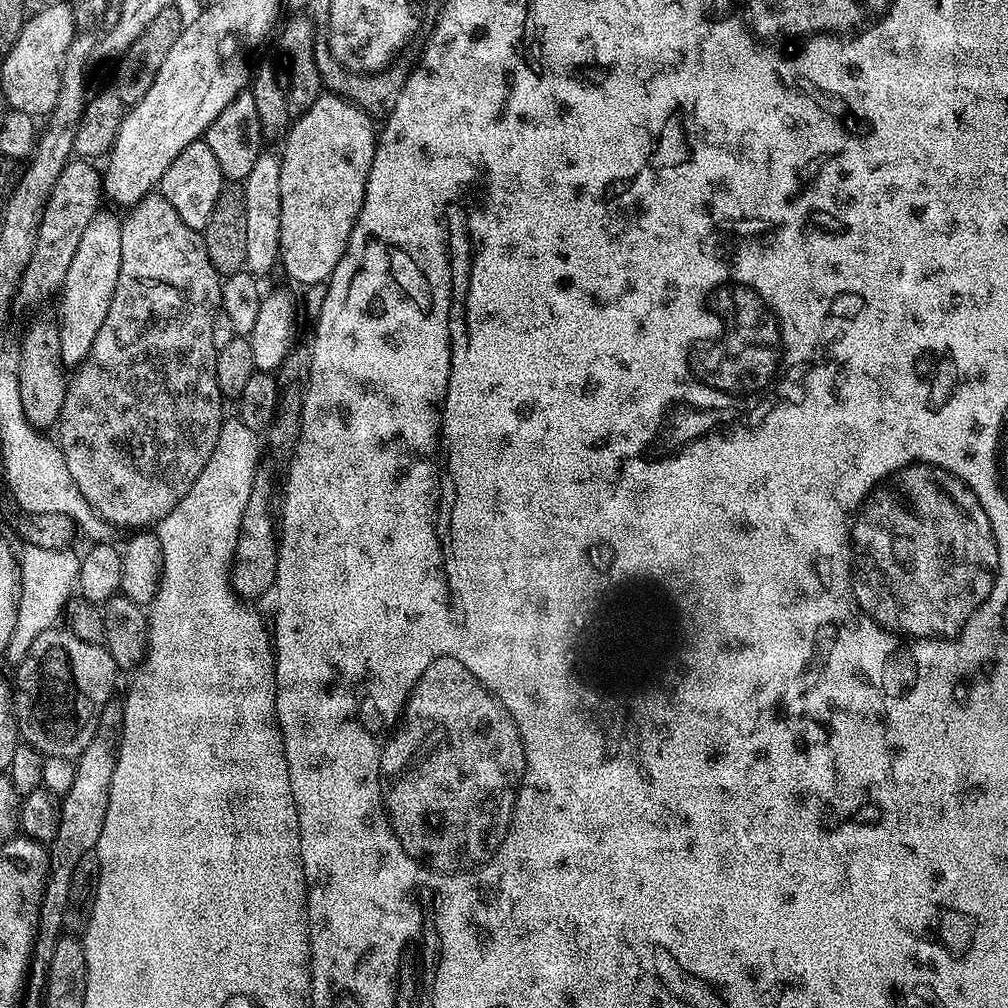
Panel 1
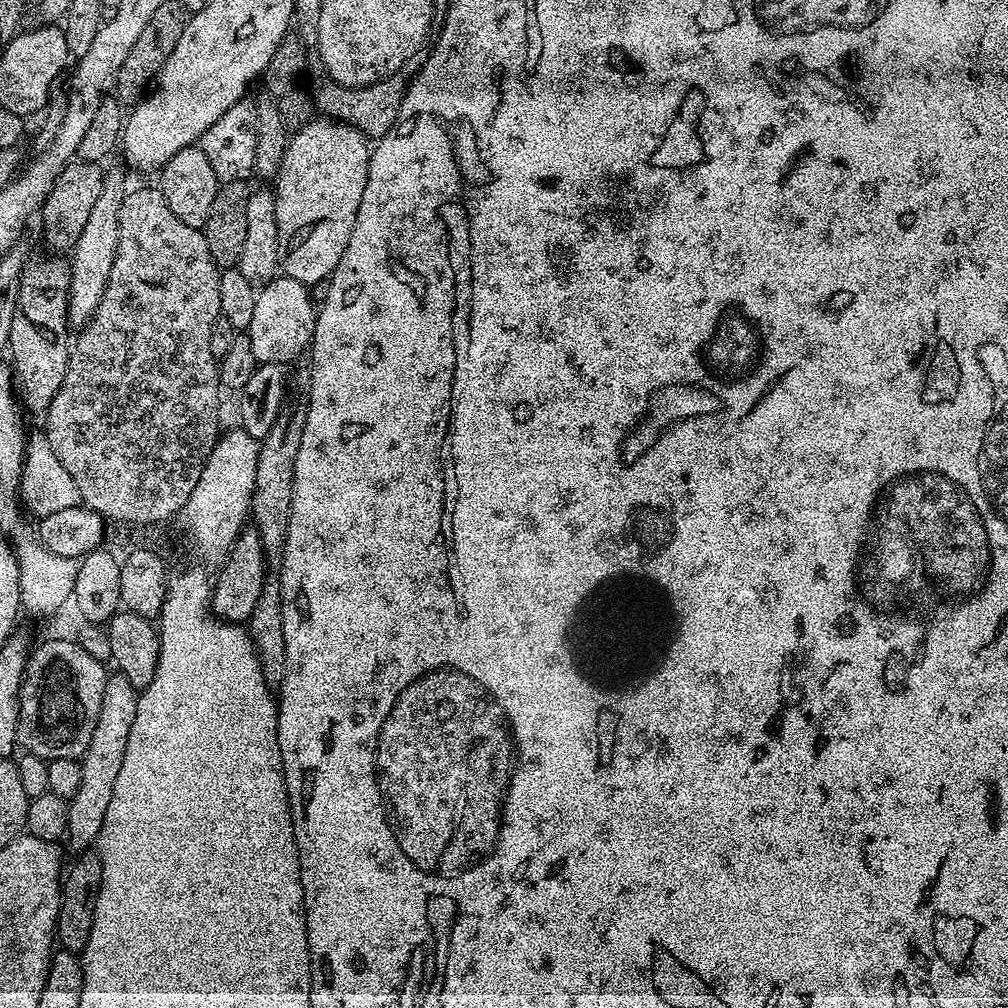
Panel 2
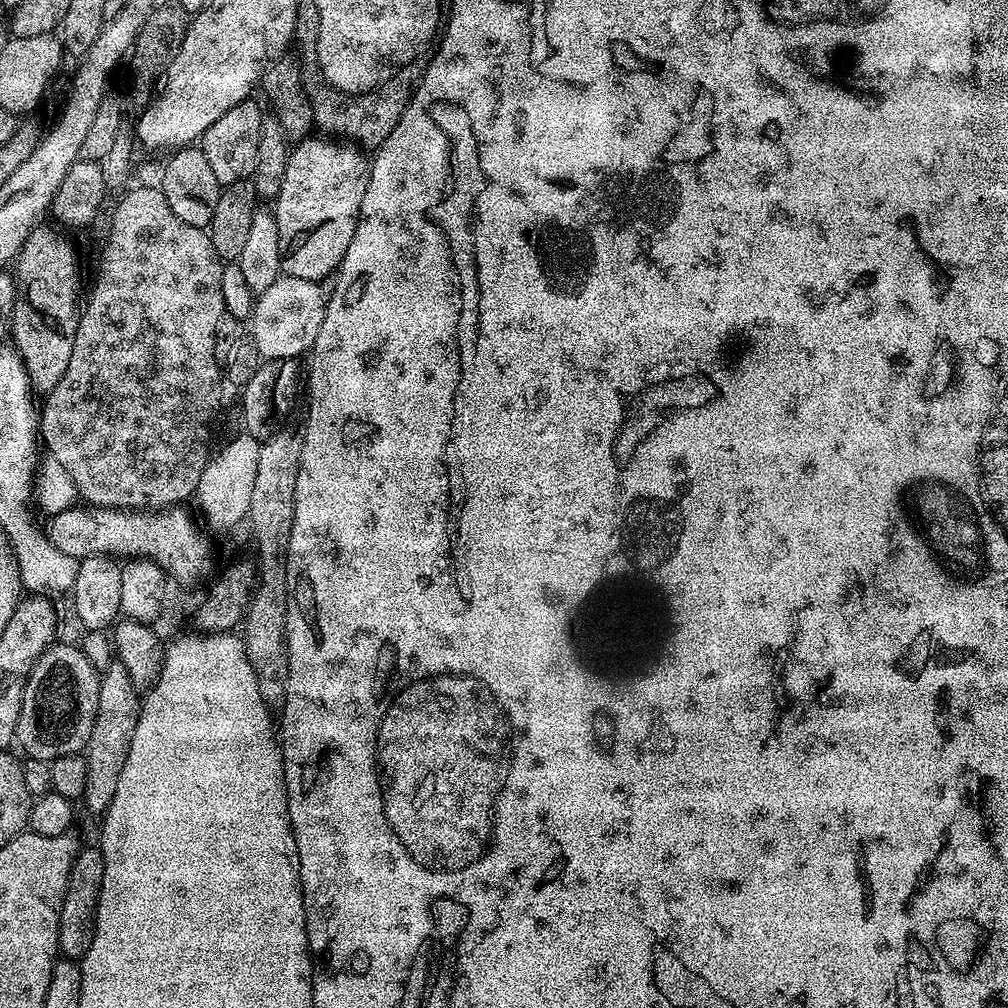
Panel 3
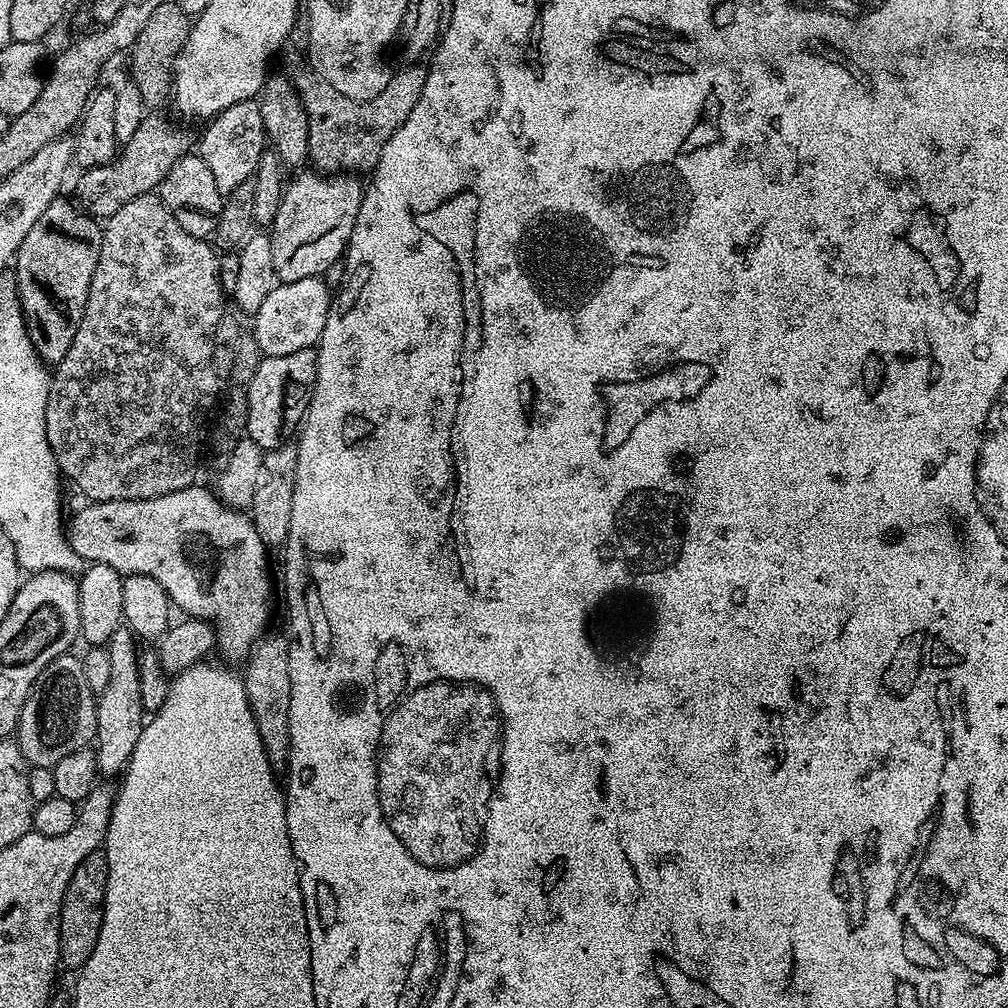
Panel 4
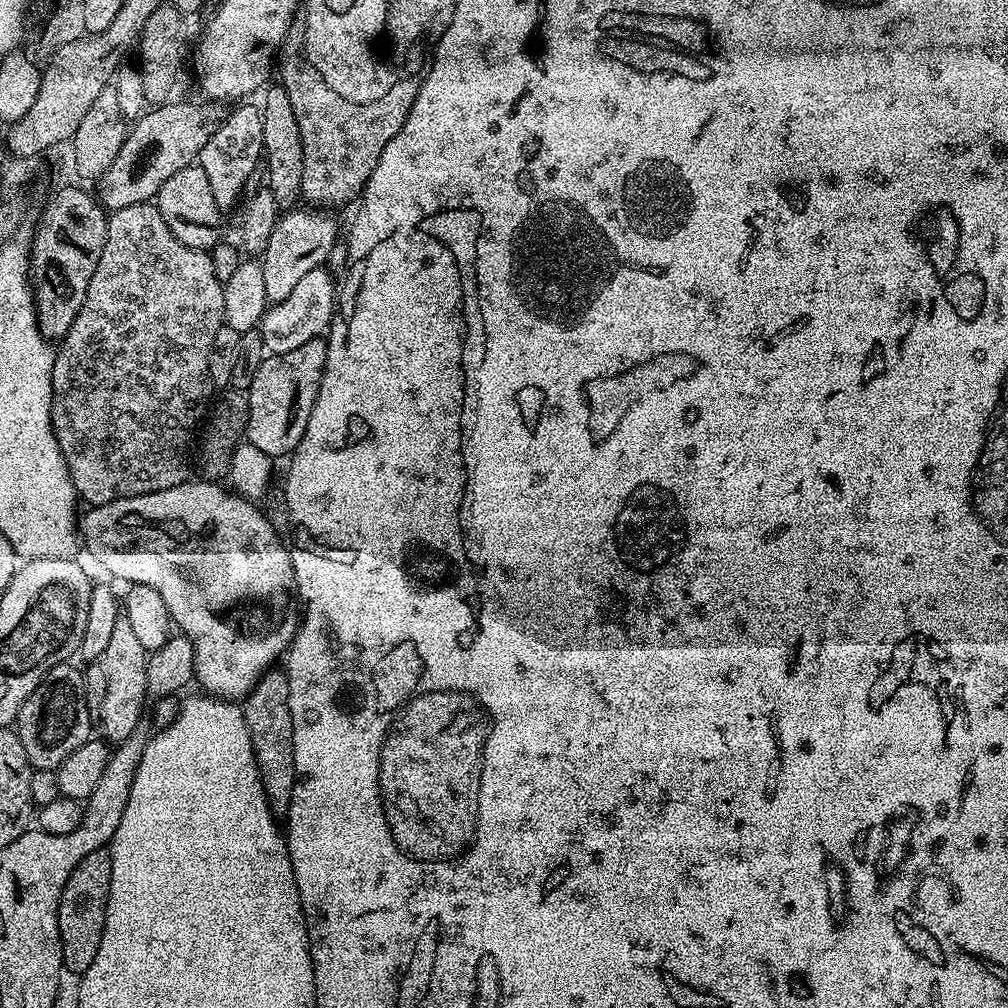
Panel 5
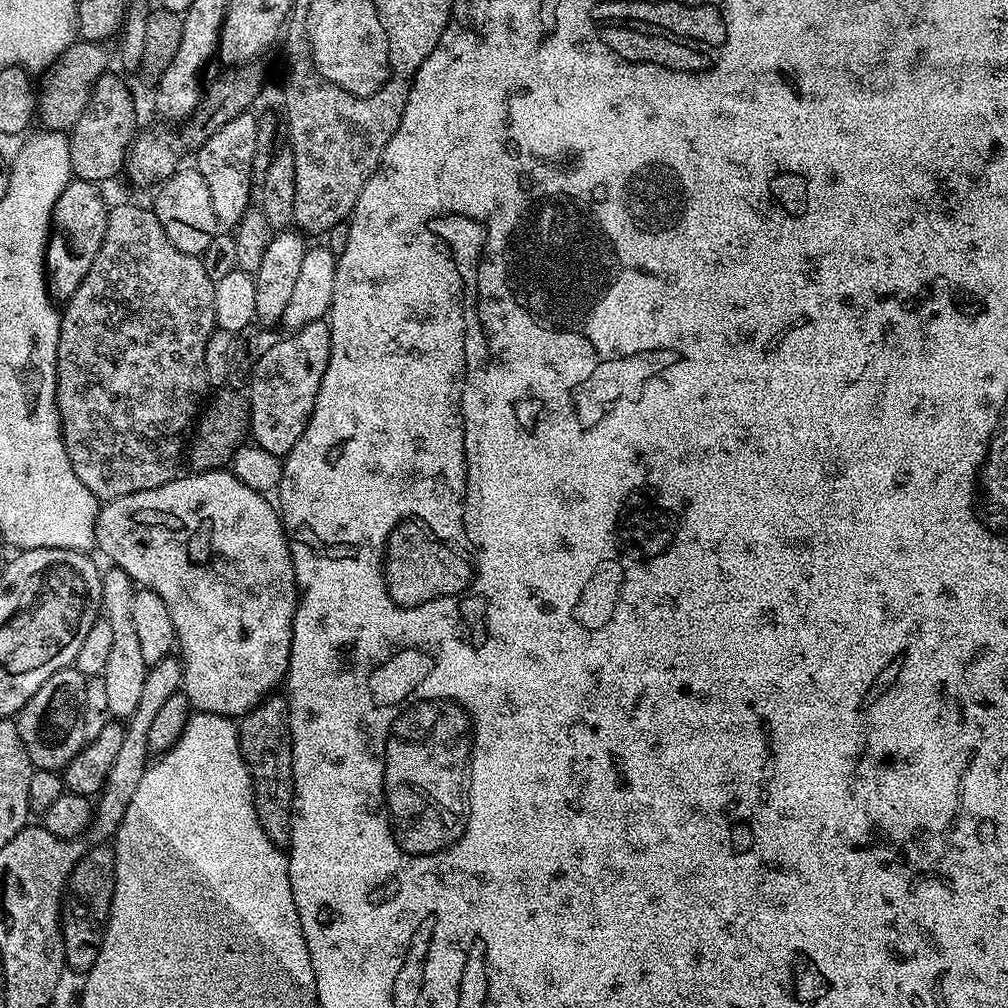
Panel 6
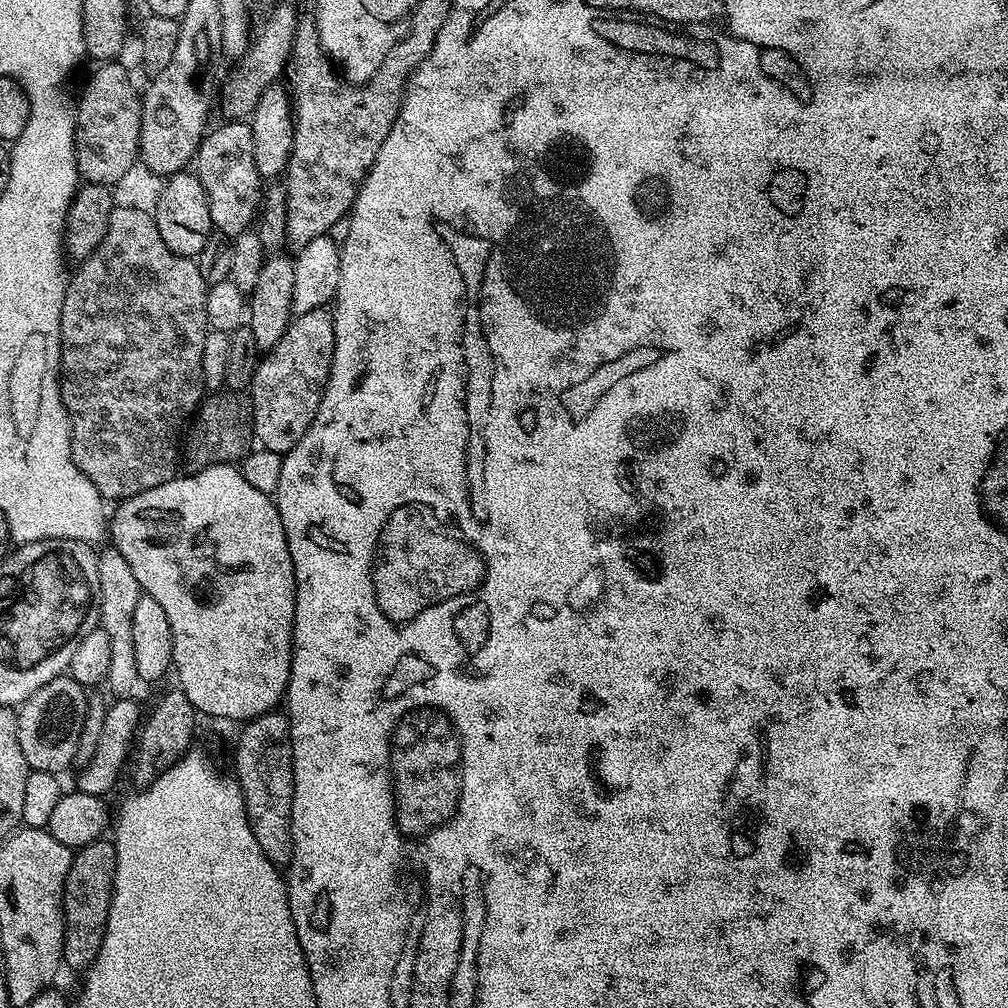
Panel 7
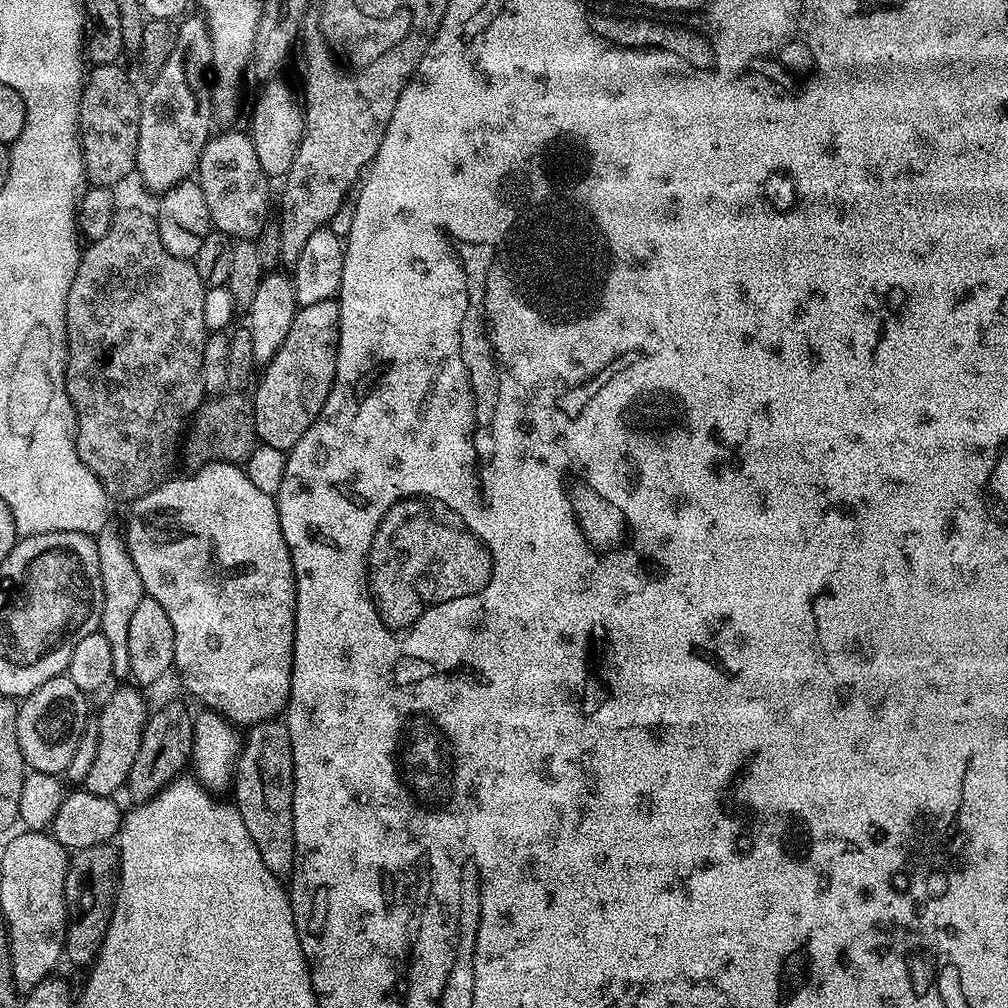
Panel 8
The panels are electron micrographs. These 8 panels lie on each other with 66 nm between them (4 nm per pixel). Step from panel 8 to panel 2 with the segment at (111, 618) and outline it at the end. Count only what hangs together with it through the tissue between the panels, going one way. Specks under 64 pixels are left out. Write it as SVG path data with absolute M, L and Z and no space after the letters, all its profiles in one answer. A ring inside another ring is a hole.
M109 675L106 690L102 690L102 710L98 714L90 746L80 760L82 783L68 806L66 836L69 841L72 839L76 850L91 849L100 836L110 797L114 795L114 781L118 778L118 770L122 770L122 758L126 758L126 742L130 738L130 726L134 726L137 695L138 689L125 676Z

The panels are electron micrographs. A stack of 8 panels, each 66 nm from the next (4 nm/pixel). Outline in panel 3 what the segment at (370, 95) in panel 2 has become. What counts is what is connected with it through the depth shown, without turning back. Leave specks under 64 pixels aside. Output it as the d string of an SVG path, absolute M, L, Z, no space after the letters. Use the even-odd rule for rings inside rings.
M412 66L412 68L402 68L398 70L398 74L392 76L390 84L382 84L379 90L374 90L372 96L351 96L342 90L338 90L338 86L330 86L330 82L326 82L323 78L309 79L306 87L308 97L312 103L312 118L317 129L321 128L325 132L323 135L328 138L342 138L338 136L353 136L361 145L370 142L378 136L378 126L374 124L374 110L376 104L380 104L378 108L382 110L382 104L386 104L384 100L396 100L400 98L402 102L398 110L398 118L402 118L402 106L408 105L406 94L412 94L420 77L424 75L423 66Z

